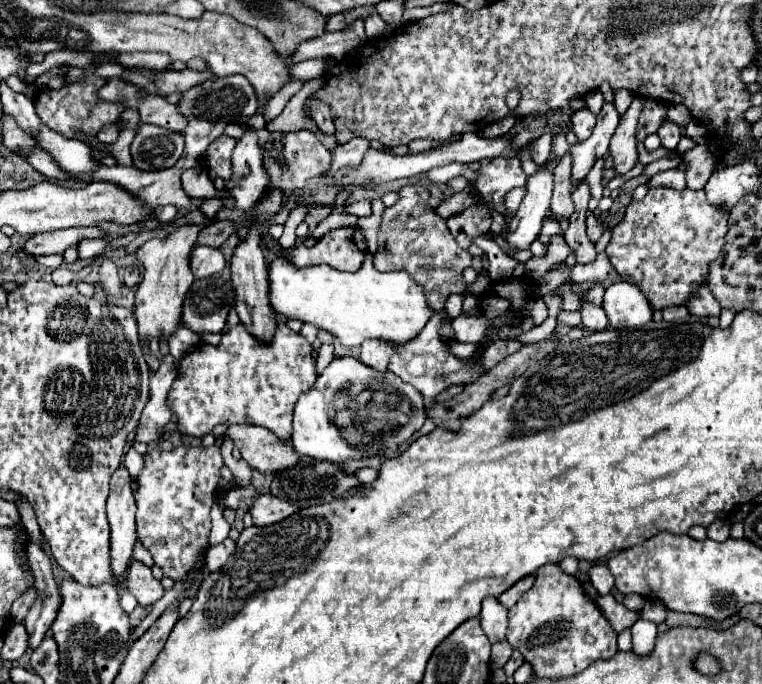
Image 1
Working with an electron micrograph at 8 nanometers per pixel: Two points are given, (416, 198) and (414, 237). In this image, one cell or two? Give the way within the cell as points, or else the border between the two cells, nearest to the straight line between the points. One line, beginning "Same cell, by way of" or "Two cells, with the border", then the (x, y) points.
Same cell, by way of (403, 218), (400, 236)

